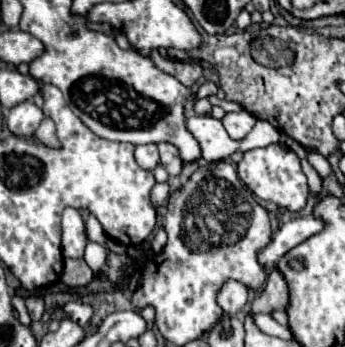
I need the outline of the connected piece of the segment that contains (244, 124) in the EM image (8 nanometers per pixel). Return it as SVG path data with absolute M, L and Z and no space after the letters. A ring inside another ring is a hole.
M241 110L241 112L229 112L229 114L225 114L223 124L225 124L229 136L233 140L239 140L239 138L243 138L253 128L255 120L257 118L253 114L249 114L247 110Z

